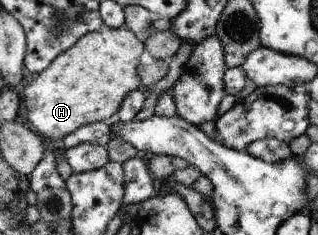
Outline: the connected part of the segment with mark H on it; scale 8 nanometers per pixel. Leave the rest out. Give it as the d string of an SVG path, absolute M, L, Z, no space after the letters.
M103 25L100 31L86 34L21 91L27 124L45 141L53 143L82 126L110 122L127 96L142 85L137 69L145 49L136 33L126 27Z

